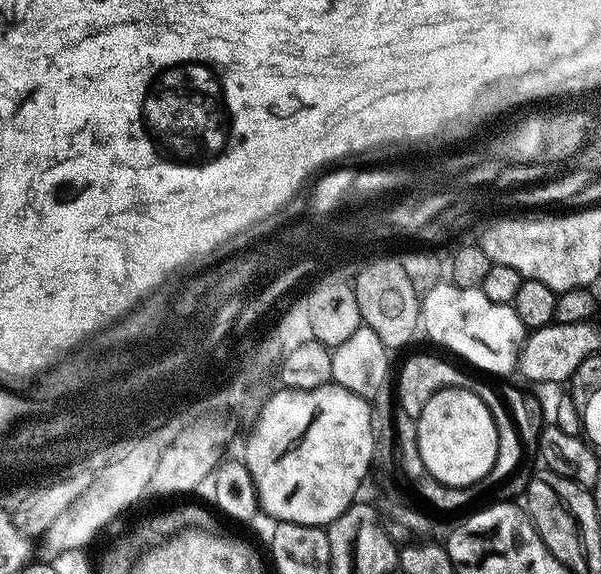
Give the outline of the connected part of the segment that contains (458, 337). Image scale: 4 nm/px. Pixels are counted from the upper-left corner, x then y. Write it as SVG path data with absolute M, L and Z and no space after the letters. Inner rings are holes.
M446 280L423 293L420 322L423 331L426 330L436 343L460 354L474 367L496 376L515 373L522 345L528 335L513 305L489 301L481 287L463 289Z

